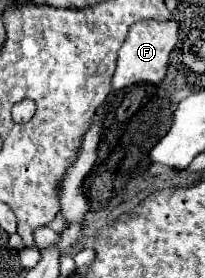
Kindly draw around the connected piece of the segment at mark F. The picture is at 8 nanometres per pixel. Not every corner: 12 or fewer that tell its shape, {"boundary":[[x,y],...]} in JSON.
{"boundary":[[139,21],[119,49],[113,89],[159,83],[179,21]]}

